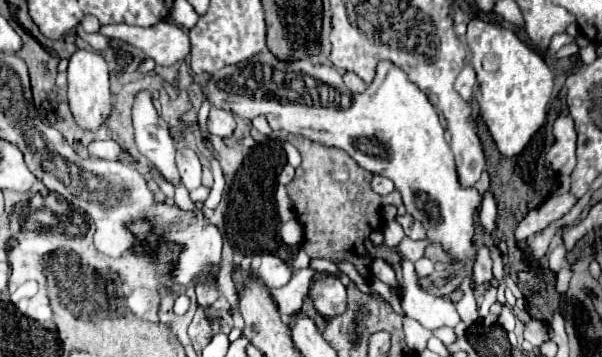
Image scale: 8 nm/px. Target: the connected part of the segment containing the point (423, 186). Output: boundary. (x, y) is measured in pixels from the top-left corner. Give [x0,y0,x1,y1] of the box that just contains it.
[204,49,480,265]

